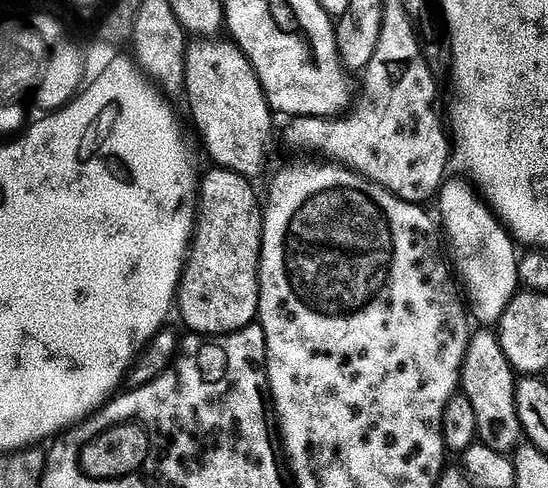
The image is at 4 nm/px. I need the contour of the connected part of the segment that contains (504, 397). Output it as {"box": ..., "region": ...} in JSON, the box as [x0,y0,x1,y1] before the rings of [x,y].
{"box":[460,329,522,452],"region":[[[492,329],[471,332],[464,364],[460,370],[462,393],[474,405],[478,417],[478,439],[487,450],[515,452],[522,442],[522,430],[516,404],[517,372],[513,371],[506,353],[502,353],[499,334]]]}

